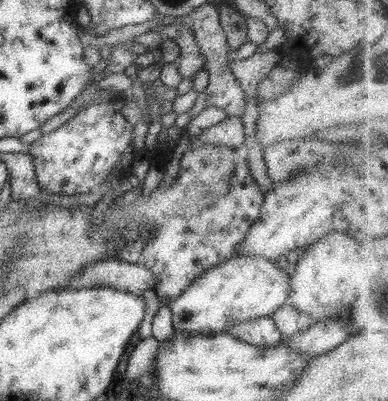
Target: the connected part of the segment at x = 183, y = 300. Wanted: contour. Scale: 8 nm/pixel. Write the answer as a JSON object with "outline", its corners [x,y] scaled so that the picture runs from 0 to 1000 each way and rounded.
{"outline":[[[603,638],[577,653],[567,656],[562,663],[546,666],[541,673],[526,676],[510,693],[495,701],[495,708],[474,723],[472,733],[456,738],[451,746],[438,748],[433,768],[441,773],[446,810],[456,828],[479,825],[495,835],[541,835],[552,830],[582,830],[585,820],[595,808],[606,803],[634,803],[637,798],[655,798],[670,791],[696,791],[704,778],[711,778],[714,768],[727,761],[740,758],[747,728],[747,681],[732,678],[716,661],[714,648],[691,648],[686,643],[670,643],[668,638]]]}

